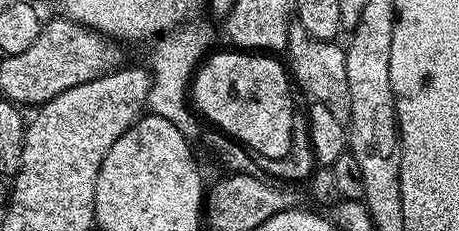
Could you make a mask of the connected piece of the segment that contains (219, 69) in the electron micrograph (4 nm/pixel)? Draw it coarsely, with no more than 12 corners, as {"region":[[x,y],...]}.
{"region":[[212,52],[189,90],[251,153],[291,153],[293,81],[274,56]]}

